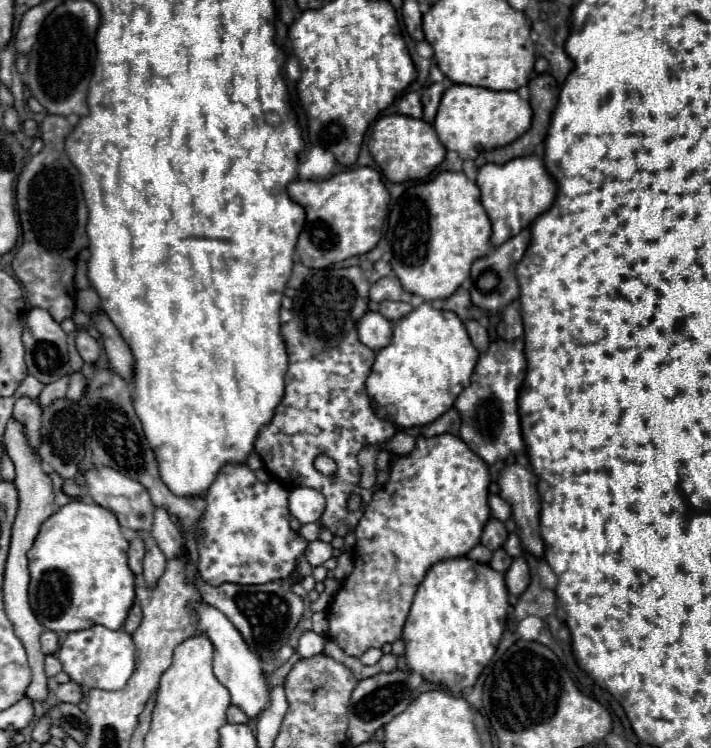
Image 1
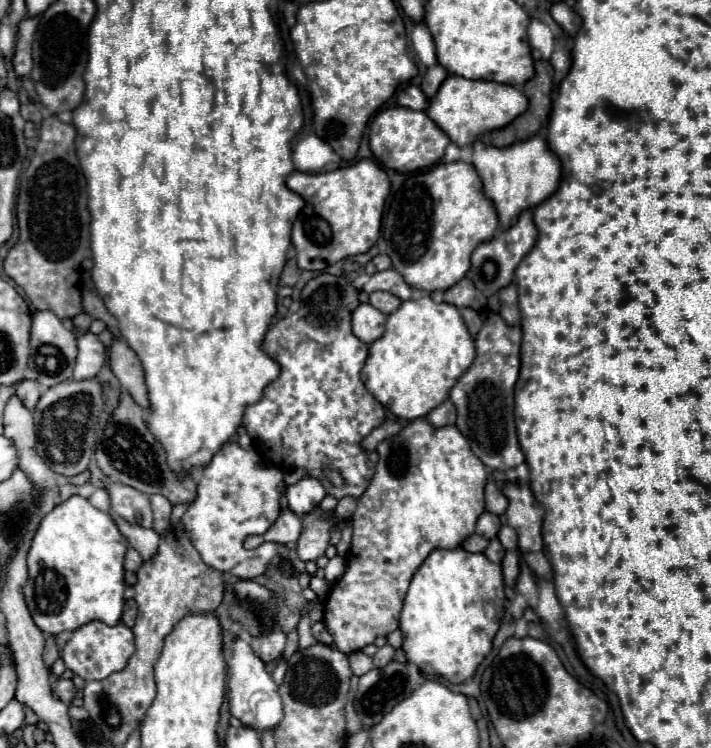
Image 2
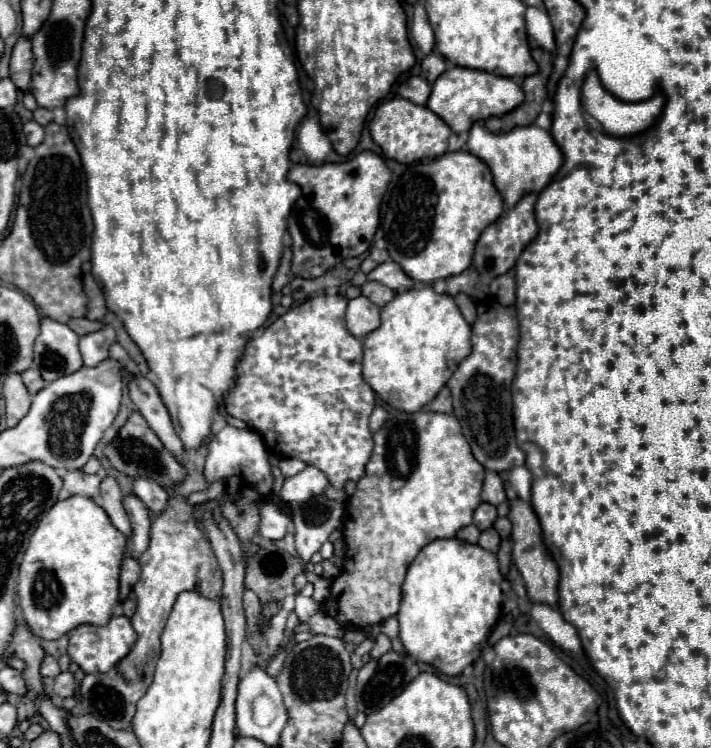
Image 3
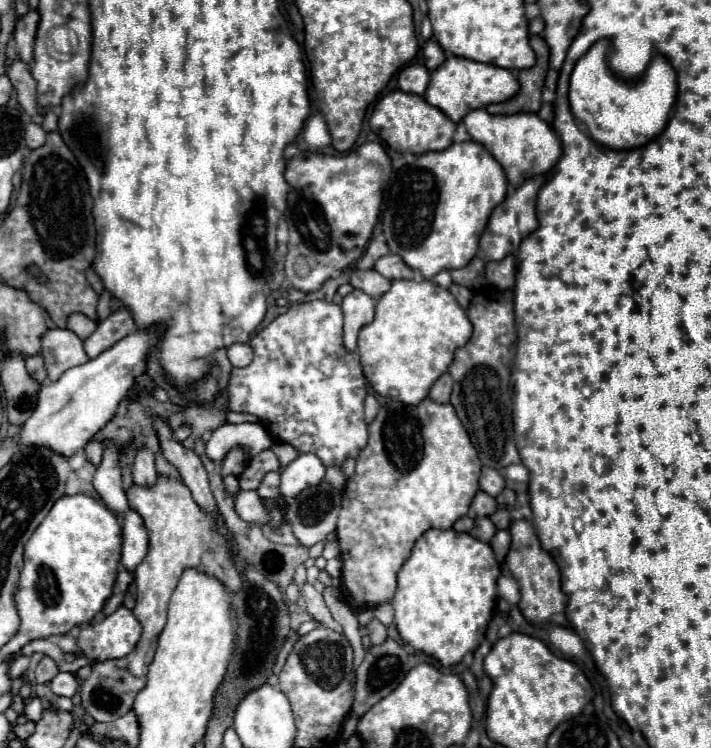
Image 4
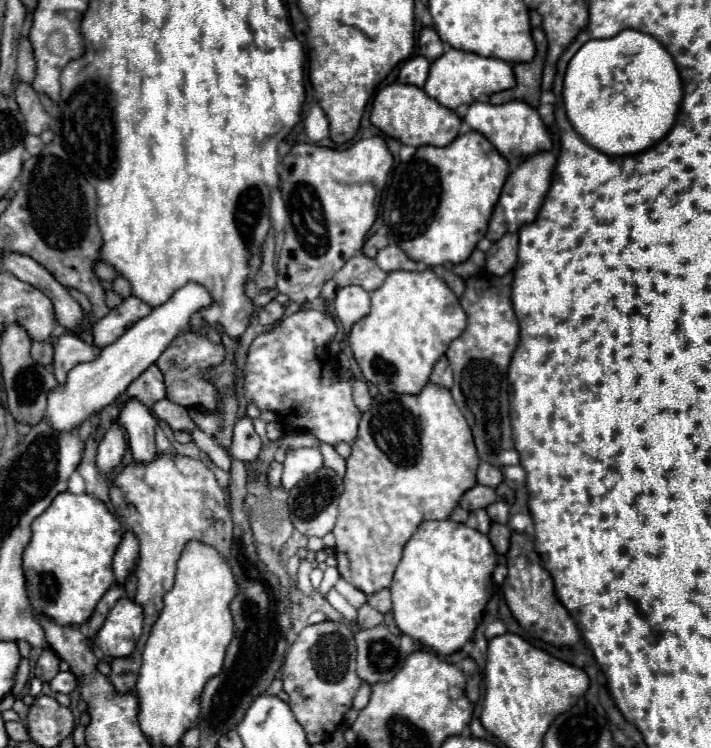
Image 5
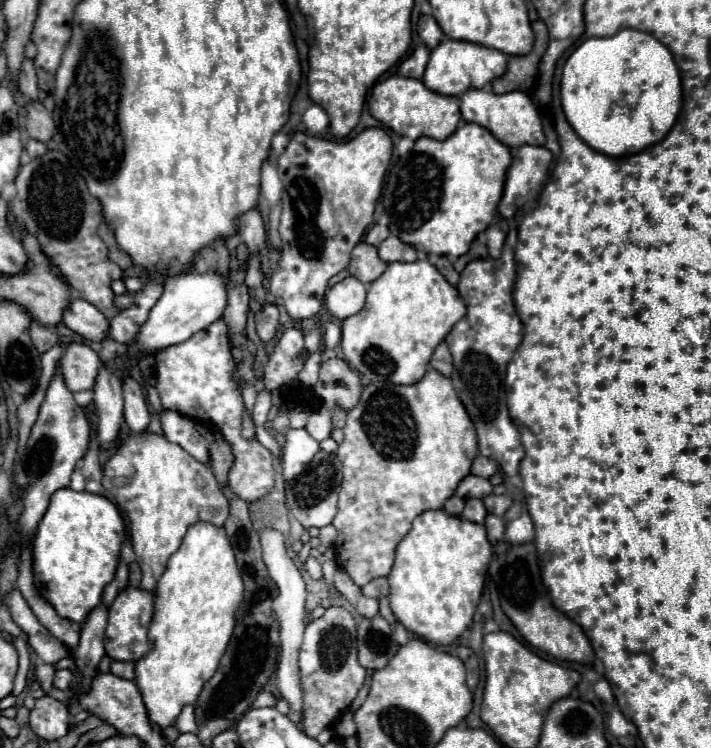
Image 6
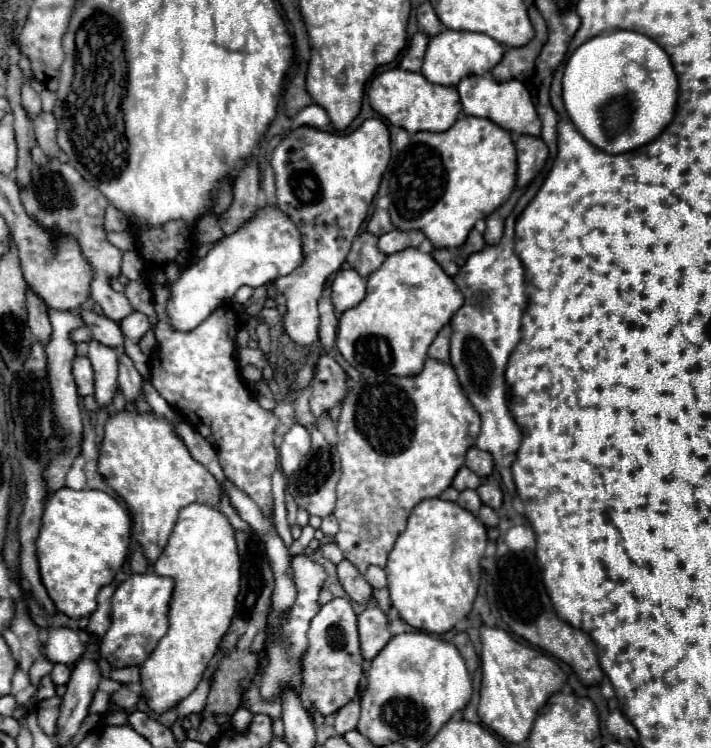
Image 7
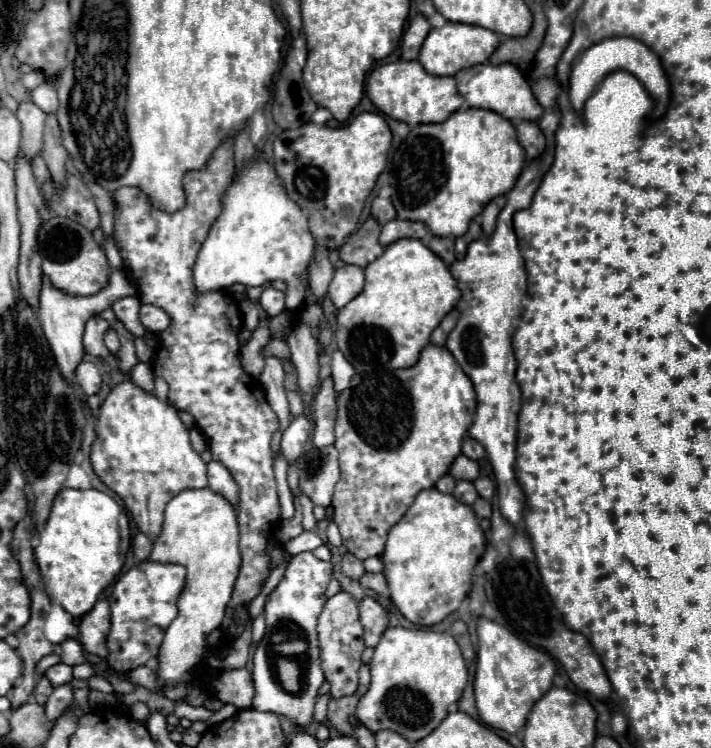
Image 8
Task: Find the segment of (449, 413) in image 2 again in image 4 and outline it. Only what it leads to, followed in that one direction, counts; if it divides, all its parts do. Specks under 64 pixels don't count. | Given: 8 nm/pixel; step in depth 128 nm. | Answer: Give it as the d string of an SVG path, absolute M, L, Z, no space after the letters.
M444 372L444 374L432 384L432 388L430 388L430 398L432 398L434 402L444 404L444 402L450 400L450 392L452 392L452 378L450 378L448 372Z

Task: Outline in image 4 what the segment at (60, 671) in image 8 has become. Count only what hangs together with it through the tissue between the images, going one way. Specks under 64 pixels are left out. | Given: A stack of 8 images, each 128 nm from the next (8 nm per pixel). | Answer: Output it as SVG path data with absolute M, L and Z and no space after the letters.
M60 672L52 682L50 688L56 696L74 696L78 690L78 680L70 672Z

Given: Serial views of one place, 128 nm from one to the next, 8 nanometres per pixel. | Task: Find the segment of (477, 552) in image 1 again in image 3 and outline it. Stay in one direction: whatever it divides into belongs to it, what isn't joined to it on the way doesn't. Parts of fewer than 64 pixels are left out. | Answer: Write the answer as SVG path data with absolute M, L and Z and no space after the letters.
M468 524L468 526L460 528L460 530L456 532L456 536L458 536L460 540L464 540L464 542L476 544L476 542L478 542L478 536L480 536L480 530L478 530L474 524Z

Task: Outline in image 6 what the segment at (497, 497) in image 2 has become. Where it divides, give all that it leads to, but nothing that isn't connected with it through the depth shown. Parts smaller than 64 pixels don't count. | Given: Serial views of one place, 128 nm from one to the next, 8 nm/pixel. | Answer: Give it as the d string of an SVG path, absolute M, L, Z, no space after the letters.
M476 456L474 458L474 462L472 462L472 474L476 474L476 476L482 476L482 478L490 478L494 472L498 470L498 466L496 466L496 462L492 462L492 458L484 458L484 456Z

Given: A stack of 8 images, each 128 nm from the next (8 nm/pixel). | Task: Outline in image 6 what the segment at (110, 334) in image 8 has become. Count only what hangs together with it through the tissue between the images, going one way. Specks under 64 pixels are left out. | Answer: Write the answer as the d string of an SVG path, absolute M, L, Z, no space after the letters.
M76 298L64 312L64 324L86 340L100 342L108 338L108 318L86 300Z

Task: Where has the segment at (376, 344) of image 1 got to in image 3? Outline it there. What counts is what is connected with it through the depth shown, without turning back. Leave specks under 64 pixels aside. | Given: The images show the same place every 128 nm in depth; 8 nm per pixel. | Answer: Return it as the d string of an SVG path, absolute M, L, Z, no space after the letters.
M364 296L348 300L346 328L352 336L364 338L364 334L376 330L376 326L380 326L380 308L376 304Z

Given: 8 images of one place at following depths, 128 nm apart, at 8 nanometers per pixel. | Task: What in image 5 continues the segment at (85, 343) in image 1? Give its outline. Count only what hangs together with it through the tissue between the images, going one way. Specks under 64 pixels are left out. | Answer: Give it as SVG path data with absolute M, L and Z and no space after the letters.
M128 296L120 306L112 308L104 318L94 322L94 326L92 326L94 344L104 348L104 346L116 342L132 324L136 324L140 318L148 316L150 312L152 312L152 308L144 300L140 300L136 296Z

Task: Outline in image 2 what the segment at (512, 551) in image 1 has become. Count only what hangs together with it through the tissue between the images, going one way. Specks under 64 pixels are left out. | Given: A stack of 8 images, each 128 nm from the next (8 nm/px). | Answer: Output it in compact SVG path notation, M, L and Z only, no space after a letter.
M502 526L500 528L500 532L498 532L498 538L500 538L500 542L502 542L502 546L506 548L506 550L516 550L518 546L516 546L516 532L510 528L510 526Z

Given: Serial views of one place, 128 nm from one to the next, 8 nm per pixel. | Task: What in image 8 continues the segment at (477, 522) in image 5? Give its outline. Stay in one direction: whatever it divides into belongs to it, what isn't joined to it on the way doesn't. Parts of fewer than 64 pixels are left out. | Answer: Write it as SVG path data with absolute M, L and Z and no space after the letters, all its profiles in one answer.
M456 480L456 488L454 488L452 494L454 494L456 500L460 500L464 504L472 504L478 498L474 484L472 482L464 482L464 480Z

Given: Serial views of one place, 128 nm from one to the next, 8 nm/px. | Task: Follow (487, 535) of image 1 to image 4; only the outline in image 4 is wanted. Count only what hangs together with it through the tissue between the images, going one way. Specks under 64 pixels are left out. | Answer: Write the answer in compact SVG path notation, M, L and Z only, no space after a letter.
M480 490L470 504L468 516L474 520L474 518L482 518L482 516L492 516L494 512L496 512L496 500L490 494Z

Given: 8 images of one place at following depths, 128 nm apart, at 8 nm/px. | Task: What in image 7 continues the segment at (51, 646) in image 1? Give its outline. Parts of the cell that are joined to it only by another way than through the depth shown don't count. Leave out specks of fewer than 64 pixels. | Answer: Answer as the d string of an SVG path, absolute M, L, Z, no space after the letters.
M44 676L44 678L40 680L40 688L38 688L38 692L36 692L36 698L38 698L38 700L46 700L46 698L52 698L54 694L56 694L54 682L50 680L50 676Z

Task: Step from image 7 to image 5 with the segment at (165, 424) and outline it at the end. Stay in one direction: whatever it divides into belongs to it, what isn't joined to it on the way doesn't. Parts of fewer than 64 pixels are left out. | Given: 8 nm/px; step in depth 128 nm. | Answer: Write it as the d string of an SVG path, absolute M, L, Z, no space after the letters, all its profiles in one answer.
M166 452L158 454L148 464L132 462L124 466L122 472L110 482L110 502L114 510L124 516L126 526L134 532L140 546L140 562L136 568L136 602L144 608L144 634L130 656L116 658L110 664L112 672L108 674L118 692L128 692L138 680L136 674L142 664L142 646L162 610L164 594L172 588L176 562L182 548L186 542L196 538L218 548L228 558L232 544L232 518L224 490L218 486L212 470L196 458L172 456Z

